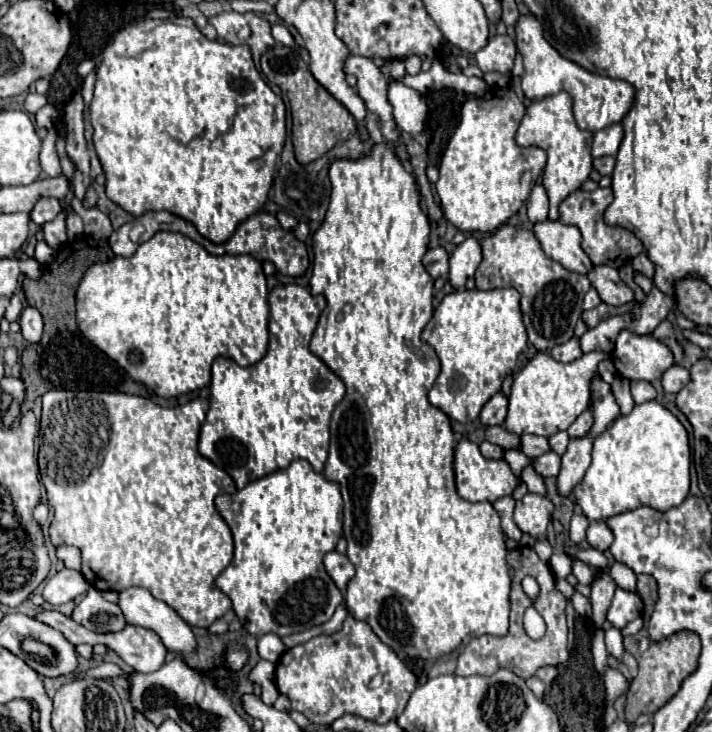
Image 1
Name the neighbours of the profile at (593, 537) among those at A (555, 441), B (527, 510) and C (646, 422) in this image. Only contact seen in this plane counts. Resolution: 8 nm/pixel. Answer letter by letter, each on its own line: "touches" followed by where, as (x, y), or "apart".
A: apart
B: apart
C: touches (598, 519)

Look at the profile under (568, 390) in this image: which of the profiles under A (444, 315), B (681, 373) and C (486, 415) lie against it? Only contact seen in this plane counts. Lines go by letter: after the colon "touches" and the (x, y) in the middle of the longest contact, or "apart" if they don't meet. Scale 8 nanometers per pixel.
A: touches (518, 371)
B: apart
C: touches (506, 411)

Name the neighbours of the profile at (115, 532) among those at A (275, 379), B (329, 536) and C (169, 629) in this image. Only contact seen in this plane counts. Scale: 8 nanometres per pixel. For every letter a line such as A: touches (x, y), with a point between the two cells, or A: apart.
A: touches (207, 457)
B: touches (232, 542)
C: touches (160, 600)

